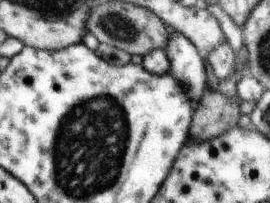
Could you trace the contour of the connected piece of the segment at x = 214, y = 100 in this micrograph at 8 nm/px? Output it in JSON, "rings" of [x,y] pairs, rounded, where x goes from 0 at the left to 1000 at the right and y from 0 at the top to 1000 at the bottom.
{"rings":[[[767,433],[726,517],[693,690],[793,690],[878,621],[900,483],[837,483],[811,448]]]}

